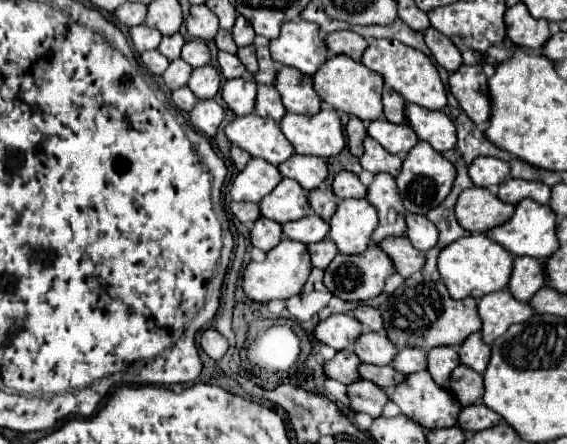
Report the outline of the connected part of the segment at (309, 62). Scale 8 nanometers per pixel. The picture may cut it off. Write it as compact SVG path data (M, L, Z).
M296 18L280 28L278 38L270 40L270 54L274 62L312 76L326 62L328 48L318 26Z

